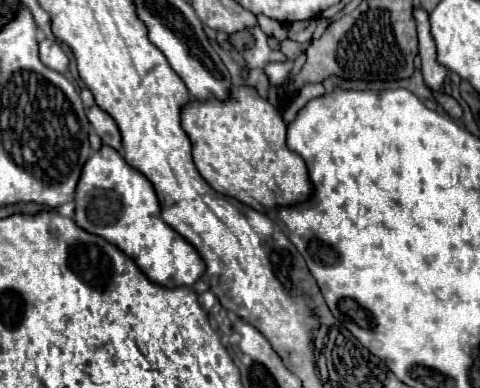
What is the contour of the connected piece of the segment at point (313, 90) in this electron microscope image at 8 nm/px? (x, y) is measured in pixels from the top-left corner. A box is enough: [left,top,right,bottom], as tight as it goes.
[283,83,325,123]

